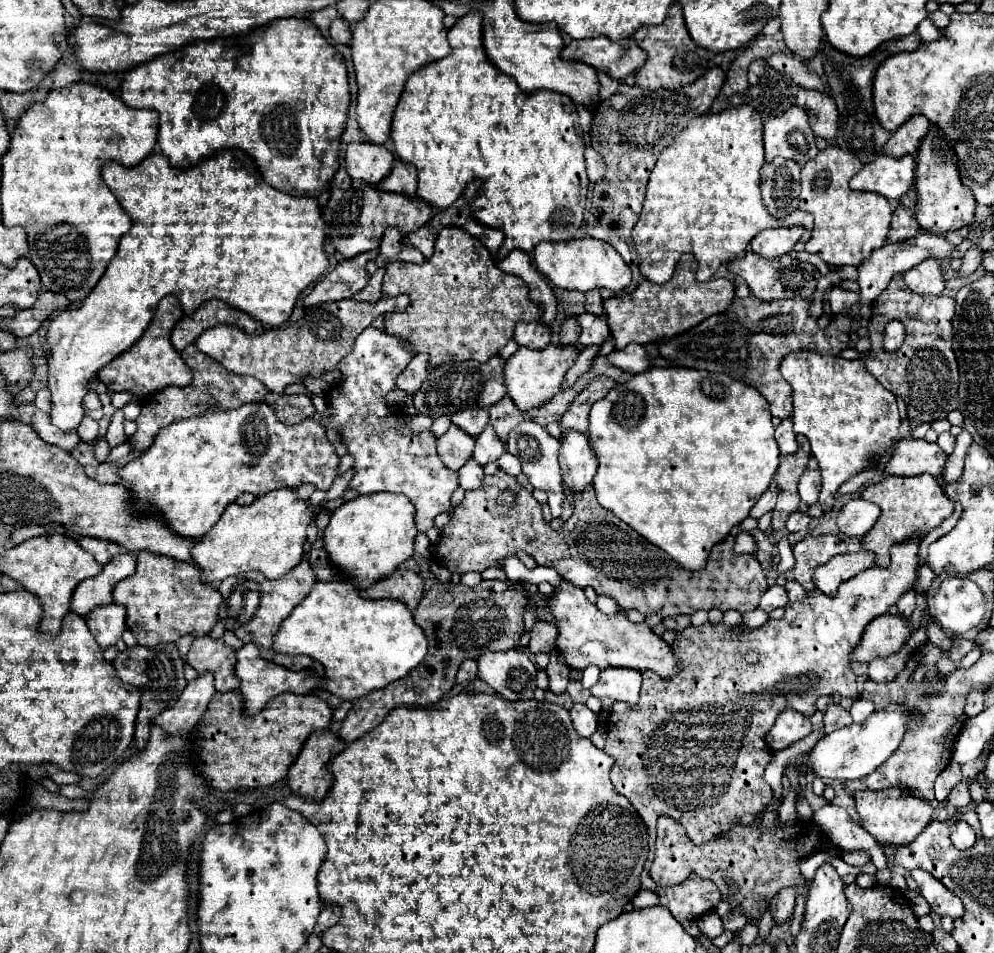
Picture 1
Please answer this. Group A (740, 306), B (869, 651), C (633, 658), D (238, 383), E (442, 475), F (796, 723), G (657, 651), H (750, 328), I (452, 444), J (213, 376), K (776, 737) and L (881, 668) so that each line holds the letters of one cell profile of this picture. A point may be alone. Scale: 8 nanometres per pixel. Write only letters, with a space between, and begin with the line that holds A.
A H
B
C G
D J
E
F K
I
L

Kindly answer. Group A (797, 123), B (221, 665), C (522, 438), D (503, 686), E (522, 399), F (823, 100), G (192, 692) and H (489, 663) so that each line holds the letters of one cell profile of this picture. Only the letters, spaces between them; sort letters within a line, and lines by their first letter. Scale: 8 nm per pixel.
A
B
C
D H
E
F
G

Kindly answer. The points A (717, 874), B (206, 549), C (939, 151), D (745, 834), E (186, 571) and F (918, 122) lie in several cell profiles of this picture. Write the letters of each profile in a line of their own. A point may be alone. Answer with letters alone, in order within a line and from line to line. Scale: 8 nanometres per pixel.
A D
B
C
E
F

